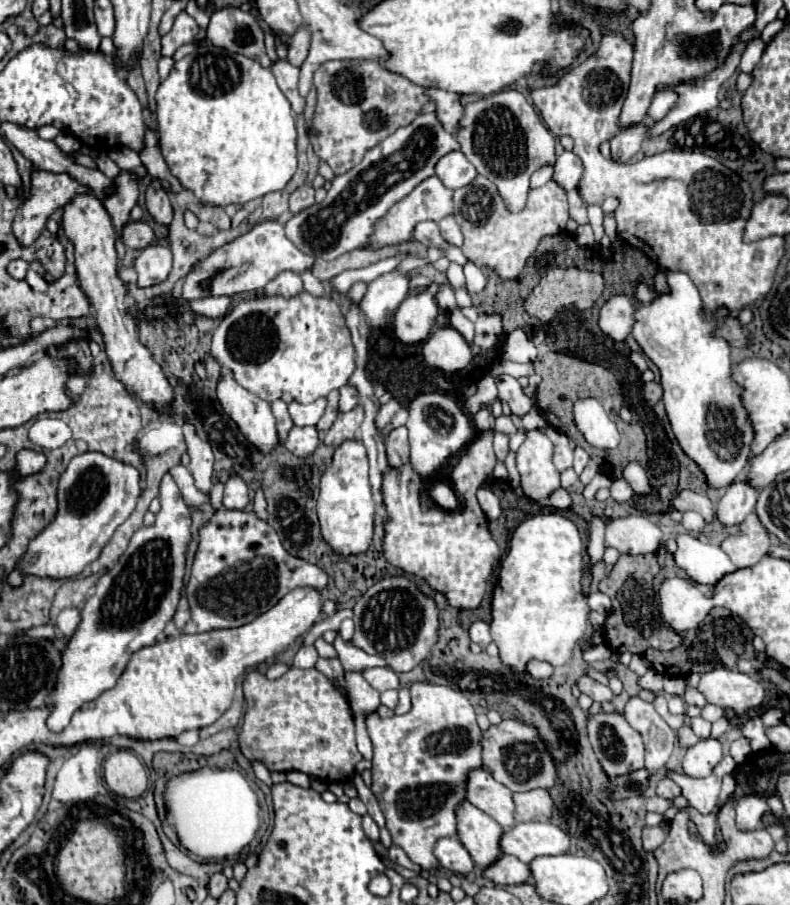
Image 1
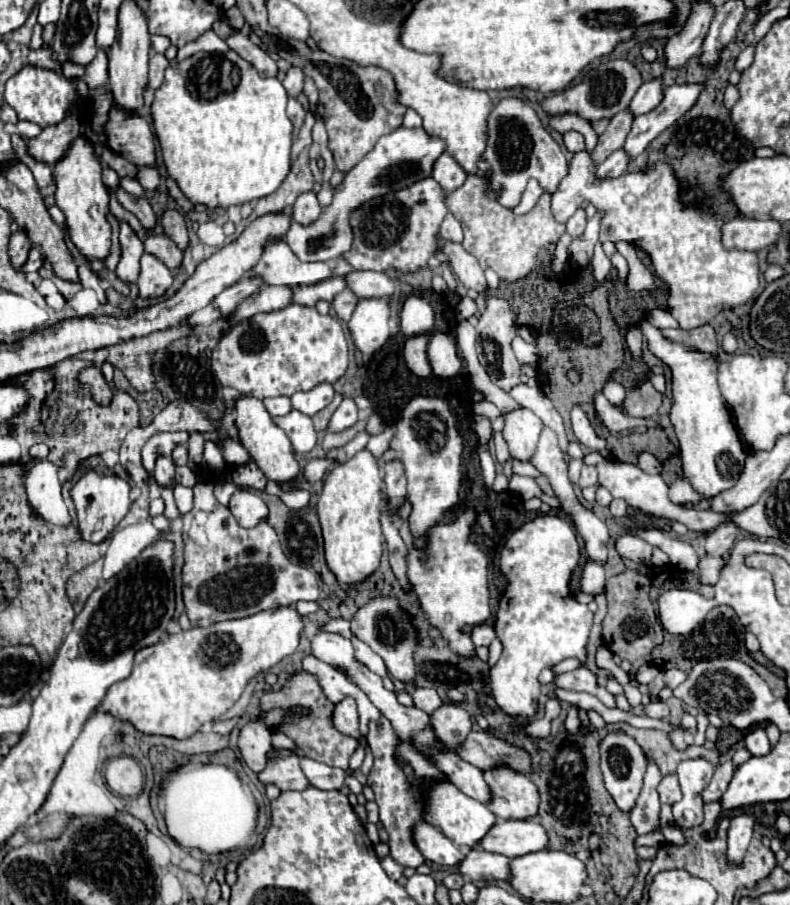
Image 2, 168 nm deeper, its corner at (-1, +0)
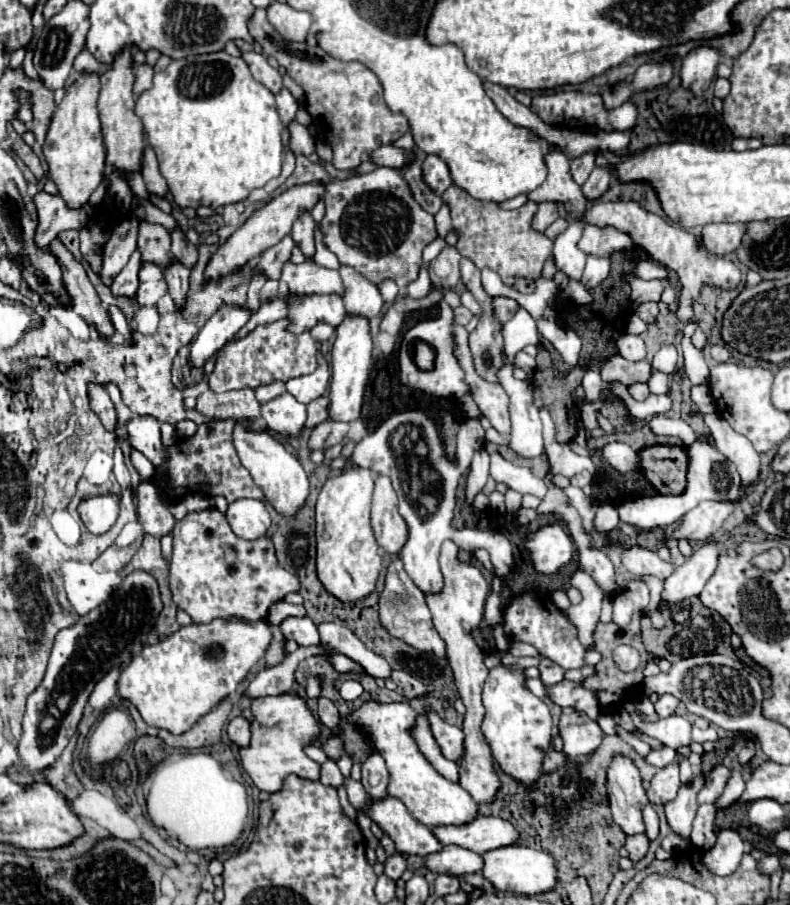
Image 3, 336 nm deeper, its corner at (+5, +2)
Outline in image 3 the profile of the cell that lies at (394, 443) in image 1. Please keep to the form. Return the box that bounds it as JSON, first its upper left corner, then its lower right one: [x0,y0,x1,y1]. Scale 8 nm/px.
[372,475,408,555]

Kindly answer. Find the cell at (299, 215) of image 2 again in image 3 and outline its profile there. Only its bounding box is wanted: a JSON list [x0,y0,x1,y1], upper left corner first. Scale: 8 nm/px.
[292,211,314,255]

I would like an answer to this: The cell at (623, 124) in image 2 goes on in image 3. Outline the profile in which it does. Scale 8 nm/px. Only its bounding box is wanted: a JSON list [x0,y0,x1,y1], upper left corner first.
[570,153,596,185]

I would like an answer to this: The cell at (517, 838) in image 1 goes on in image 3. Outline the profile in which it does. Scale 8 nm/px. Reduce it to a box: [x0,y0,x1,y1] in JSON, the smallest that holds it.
[436,815,520,853]

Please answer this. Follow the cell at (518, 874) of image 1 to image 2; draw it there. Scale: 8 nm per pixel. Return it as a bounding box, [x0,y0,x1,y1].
[458,849,510,881]

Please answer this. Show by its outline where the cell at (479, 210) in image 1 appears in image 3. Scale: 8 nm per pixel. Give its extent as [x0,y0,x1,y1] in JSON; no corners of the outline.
[442,185,554,285]

